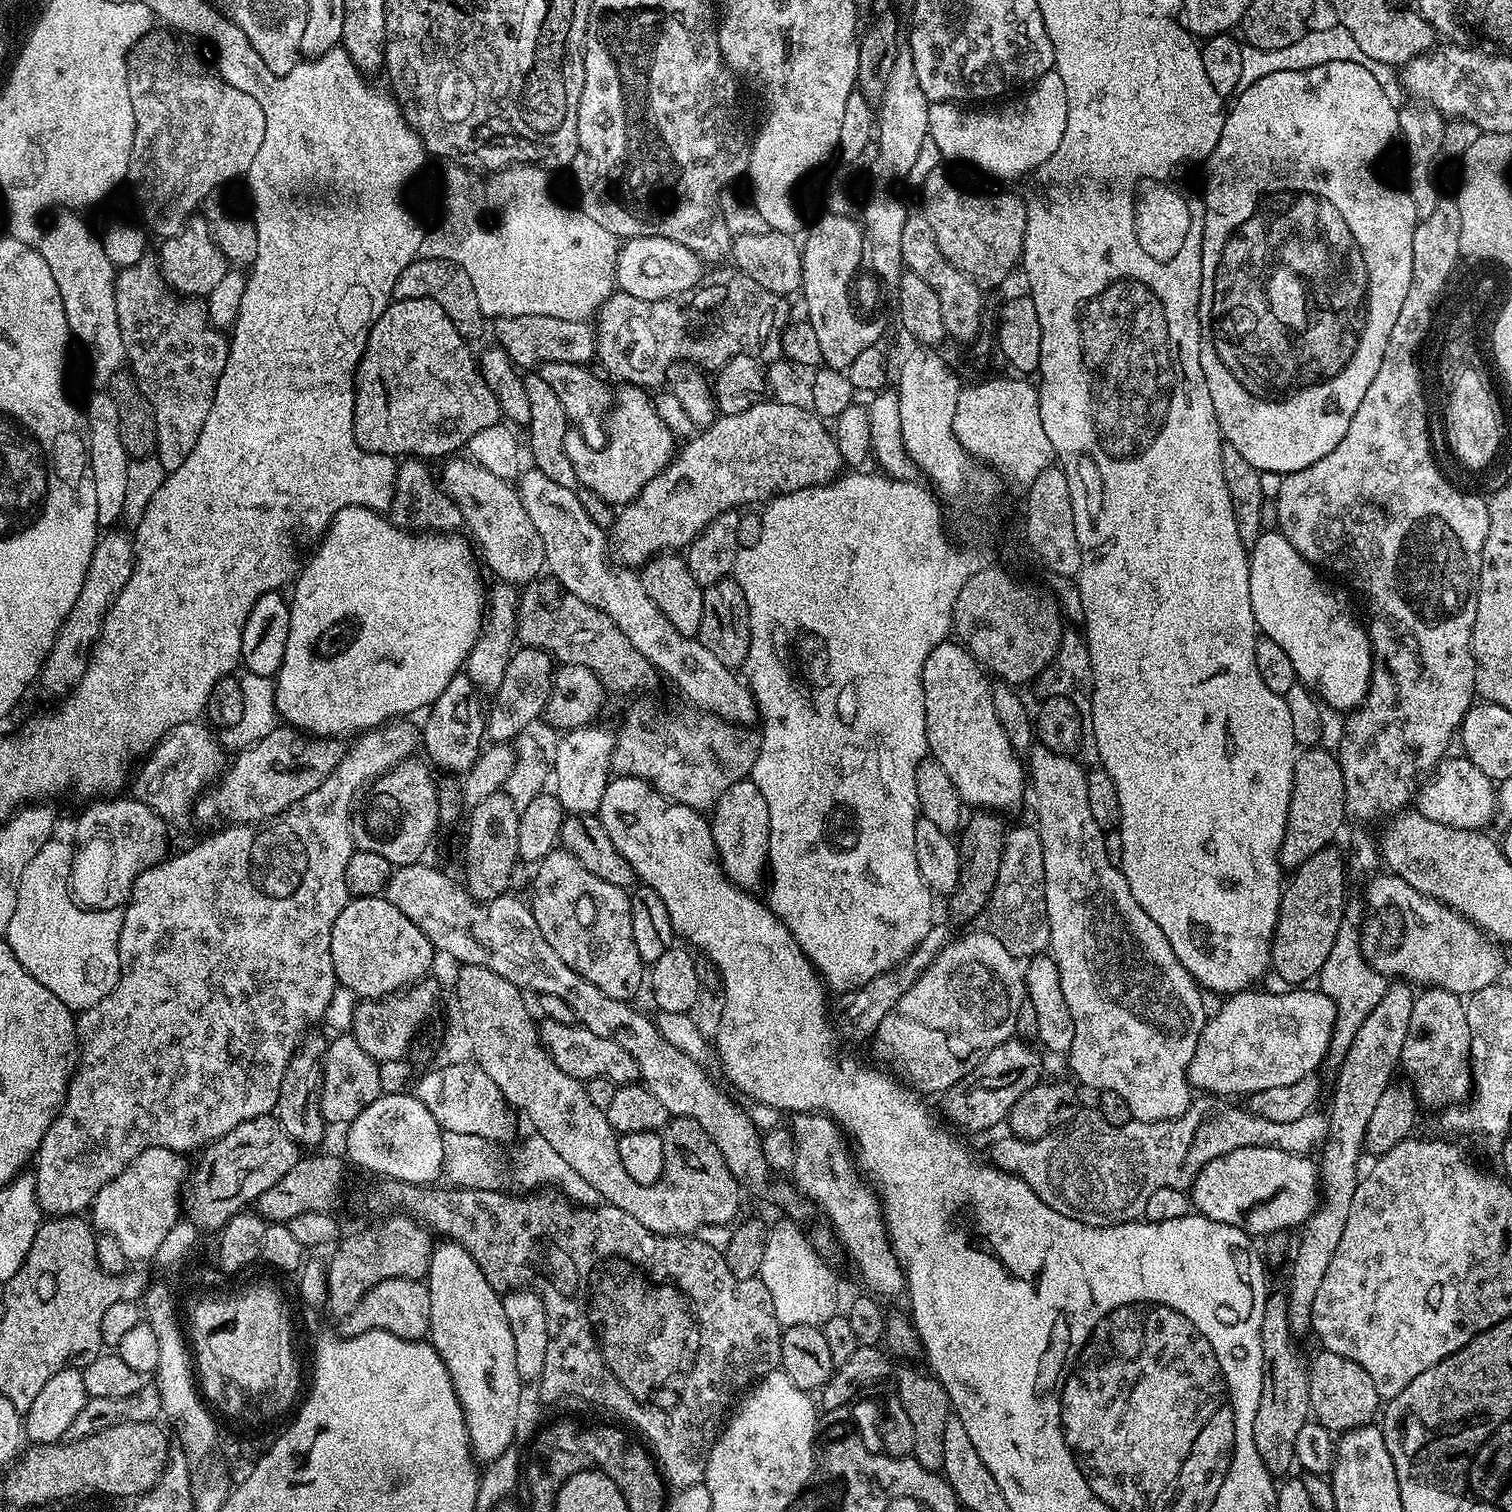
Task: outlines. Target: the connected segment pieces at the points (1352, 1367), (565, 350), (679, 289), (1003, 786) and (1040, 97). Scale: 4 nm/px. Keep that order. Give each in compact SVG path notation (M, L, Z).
M1321 1349L1317 1353L1308 1371L1308 1405L1313 1419L1334 1434L1371 1423L1379 1411L1380 1397L1370 1374L1352 1359L1332 1351Z
M526 314L501 316L495 324L495 343L506 350L508 357L521 370L535 369L548 360L587 365L590 361L588 359L596 356L596 333L588 320L567 320L550 318L542 314Z
M633 235L619 245L616 253L616 282L619 291L643 300L661 300L687 294L705 279L706 264L700 256L682 244L661 236Z
M959 642L936 644L934 650L926 654L920 675L926 698L926 738L930 756L946 770L965 805L973 804L971 807L976 810L1005 814L1023 802L1024 792L1026 796L1026 768L1010 746L1010 738L1006 738L1006 730L1002 730L998 714L994 714L990 680L984 675L986 672L982 665Z
M1053 71L1047 76L1039 76L1037 80L1027 89L1028 92L1024 96L1024 104L1004 104L1001 108L992 108L996 106L961 106L956 102L932 102L928 106L928 134L931 140L931 143L936 143L935 151L939 153L941 157L949 156L952 160L965 160L968 164L973 164L976 168L981 168L984 172L989 172L992 176L1020 176L1023 172L1032 172L1035 173L1043 164L1048 160L1048 152L1053 152L1058 150L1058 142L1062 142L1062 131L1054 130L1054 132L1040 132L1040 128L1048 128L1052 123L1057 123L1058 116L1057 113L1063 114L1066 110L1066 85L1062 83L1062 74L1058 74Z

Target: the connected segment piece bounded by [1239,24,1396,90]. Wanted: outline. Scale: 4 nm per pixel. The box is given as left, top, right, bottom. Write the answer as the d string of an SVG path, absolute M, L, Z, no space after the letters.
M1333 25L1324 28L1310 28L1304 32L1302 38L1298 38L1298 41L1292 42L1290 46L1286 47L1269 49L1256 48L1252 45L1243 47L1239 89L1249 88L1260 78L1266 77L1268 74L1277 73L1278 70L1306 70L1338 61L1358 62L1360 65L1366 66L1371 65L1371 73L1374 74L1380 84L1391 85L1390 82L1394 80L1396 74L1395 67L1390 64L1381 64L1377 61L1372 62L1369 55L1364 54L1354 36L1346 30L1344 25Z

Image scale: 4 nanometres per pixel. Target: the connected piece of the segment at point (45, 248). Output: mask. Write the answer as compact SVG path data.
M60 210L56 214L48 229L39 233L38 251L46 266L50 266L50 274L54 274L66 310L68 329L75 341L77 338L86 348L93 378L106 382L121 371L126 362L118 326L114 265L104 253L101 237L88 229L79 211Z

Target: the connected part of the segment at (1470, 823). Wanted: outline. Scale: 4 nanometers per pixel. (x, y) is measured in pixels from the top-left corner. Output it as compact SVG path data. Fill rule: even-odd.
M1451 756L1441 760L1431 775L1419 785L1414 797L1415 811L1430 818L1430 822L1442 822L1442 826L1487 829L1487 824L1494 820L1498 812L1497 785L1486 774L1482 774L1482 770L1478 770L1478 766L1474 766L1467 756Z

